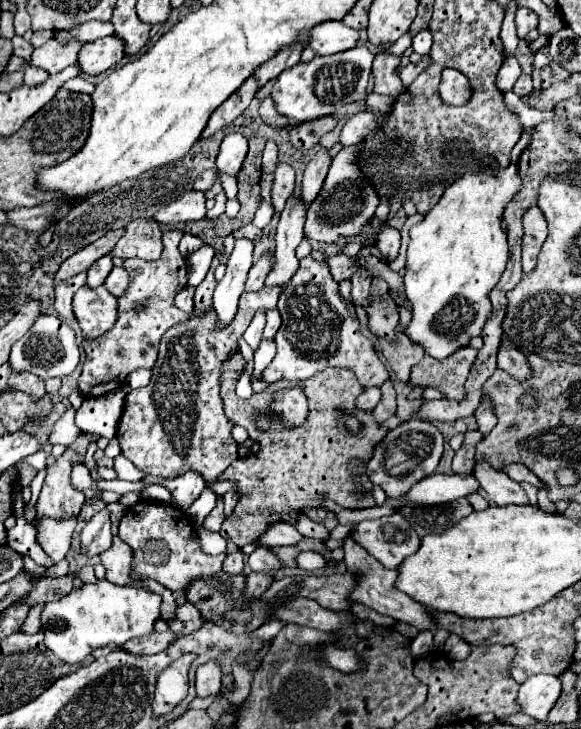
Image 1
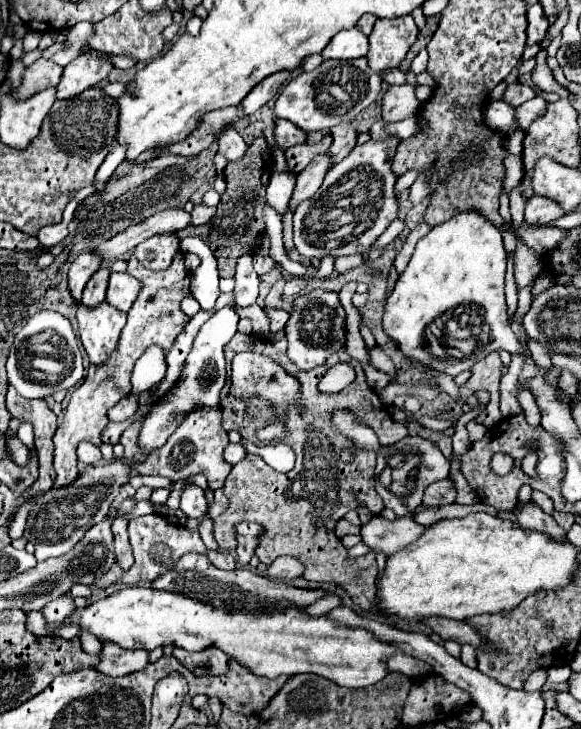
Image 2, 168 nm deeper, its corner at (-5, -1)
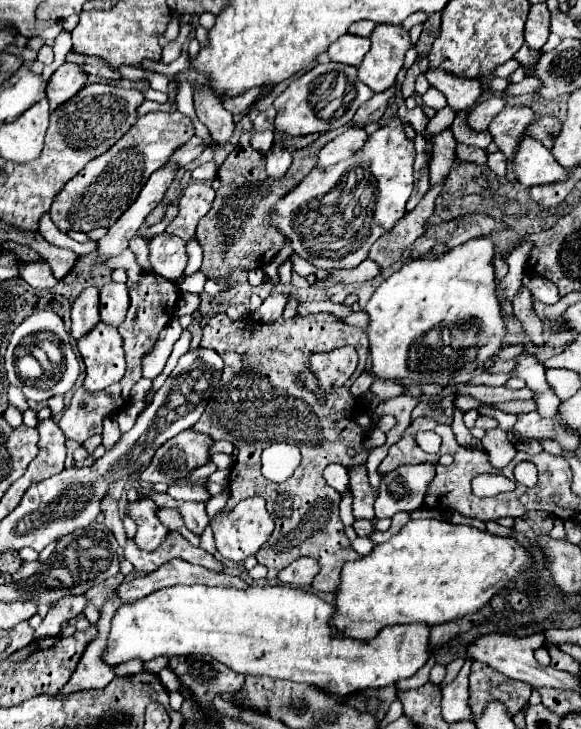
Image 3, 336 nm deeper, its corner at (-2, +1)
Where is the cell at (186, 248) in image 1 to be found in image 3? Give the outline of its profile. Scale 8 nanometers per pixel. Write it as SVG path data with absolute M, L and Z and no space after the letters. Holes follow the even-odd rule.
M192 238L192 240L186 242L186 252L188 252L188 266L186 266L184 274L190 276L190 274L198 272L200 264L202 264L202 248L200 248L200 244L198 244L196 238Z

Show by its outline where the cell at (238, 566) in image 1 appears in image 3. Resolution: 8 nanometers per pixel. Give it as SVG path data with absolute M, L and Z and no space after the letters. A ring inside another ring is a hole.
M252 496L246 498L242 502L238 502L232 510L228 512L218 512L212 522L210 528L214 532L214 540L216 540L216 548L218 552L234 562L244 562L248 556L256 554L260 550L260 546L270 538L272 530L274 530L274 522L266 510L266 502L262 500L262 496Z

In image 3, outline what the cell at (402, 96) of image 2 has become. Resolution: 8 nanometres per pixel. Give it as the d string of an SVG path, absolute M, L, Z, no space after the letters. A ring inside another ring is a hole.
M392 118L352 158L328 168L312 168L298 186L270 208L270 226L290 238L292 250L314 268L356 268L368 258L370 246L406 214L404 204L414 190L412 162L414 142L406 136L404 124Z

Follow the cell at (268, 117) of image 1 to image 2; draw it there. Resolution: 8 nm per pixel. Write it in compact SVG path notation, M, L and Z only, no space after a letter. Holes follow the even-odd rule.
M275 118L273 124L275 124L273 136L275 136L275 142L281 150L287 150L291 146L305 142L305 132L301 128L297 128L293 122L287 122L283 118Z

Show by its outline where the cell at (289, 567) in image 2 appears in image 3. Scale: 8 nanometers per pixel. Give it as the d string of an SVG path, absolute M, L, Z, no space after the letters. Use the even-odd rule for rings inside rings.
M298 558L278 574L278 580L292 586L308 586L318 574L318 570L320 566L314 558Z

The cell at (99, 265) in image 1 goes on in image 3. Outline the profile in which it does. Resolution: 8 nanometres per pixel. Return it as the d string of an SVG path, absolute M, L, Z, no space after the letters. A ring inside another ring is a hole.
M94 286L86 288L72 306L72 332L70 336L74 340L82 338L90 328L94 328L100 322L98 316L98 290Z

